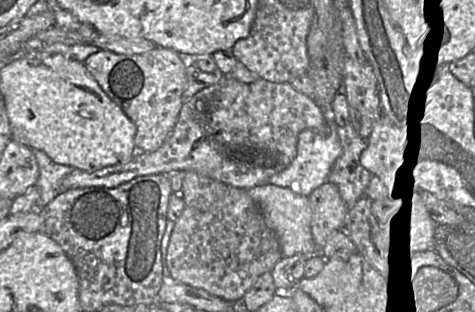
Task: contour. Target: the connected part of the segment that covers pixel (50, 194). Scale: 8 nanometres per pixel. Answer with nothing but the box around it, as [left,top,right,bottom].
[32,150,74,211]

